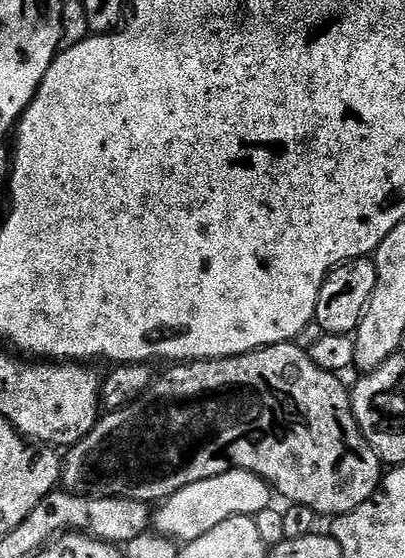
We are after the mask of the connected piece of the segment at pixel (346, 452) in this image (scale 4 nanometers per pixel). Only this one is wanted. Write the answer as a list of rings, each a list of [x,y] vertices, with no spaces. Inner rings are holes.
[[[295,341],[269,345],[244,355],[234,355],[224,359],[183,361],[172,367],[175,367],[172,371],[165,372],[160,379],[158,376],[152,382],[144,398],[138,399],[136,403],[131,403],[127,407],[106,412],[95,424],[95,428],[80,443],[76,443],[66,452],[63,459],[62,490],[74,491],[77,495],[100,495],[101,497],[112,495],[118,499],[136,499],[151,505],[177,493],[177,489],[185,489],[185,485],[193,485],[193,481],[201,481],[205,477],[217,477],[226,471],[238,469],[260,475],[266,483],[271,485],[272,492],[276,496],[284,495],[287,498],[288,504],[309,505],[309,509],[313,509],[316,516],[334,517],[347,515],[353,509],[357,509],[357,505],[365,505],[365,501],[369,501],[369,497],[373,497],[373,493],[379,488],[379,480],[385,474],[385,467],[378,453],[365,441],[353,417],[348,384],[343,384],[339,375],[329,373],[325,369],[317,369],[317,365],[313,365],[310,354],[300,348]]]

